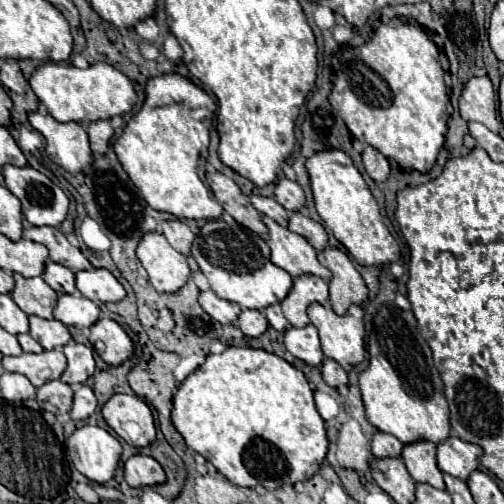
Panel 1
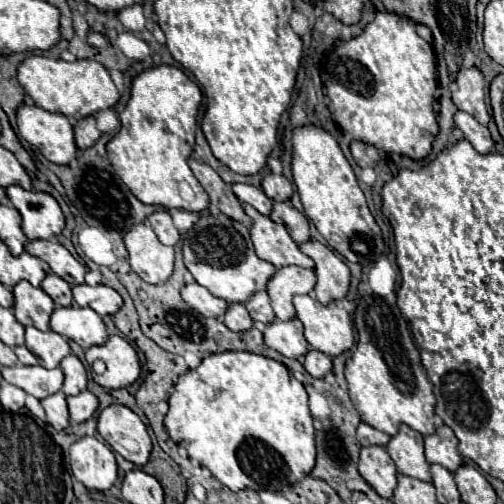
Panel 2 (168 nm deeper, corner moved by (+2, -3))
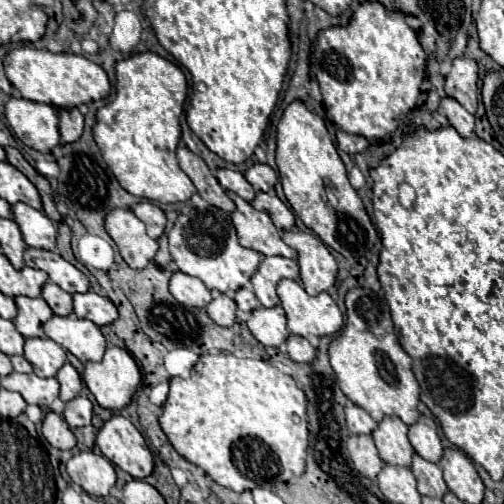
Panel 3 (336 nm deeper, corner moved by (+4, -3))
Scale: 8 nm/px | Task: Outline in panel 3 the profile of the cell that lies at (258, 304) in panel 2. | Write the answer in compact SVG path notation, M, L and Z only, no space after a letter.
M238 288L234 292L234 302L240 310L244 312L250 312L250 308L258 308L258 298L254 296L254 292L250 292L250 288Z

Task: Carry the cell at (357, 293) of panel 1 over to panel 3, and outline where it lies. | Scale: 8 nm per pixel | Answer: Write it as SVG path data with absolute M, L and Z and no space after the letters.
M284 230L282 240L298 252L300 282L306 292L316 296L318 292L326 292L334 286L338 264L316 234Z

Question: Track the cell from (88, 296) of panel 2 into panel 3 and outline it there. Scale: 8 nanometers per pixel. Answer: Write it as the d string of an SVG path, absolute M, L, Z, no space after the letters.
M96 292L74 294L74 314L78 318L86 318L94 322L96 326L112 324L118 318L116 306L108 298L98 296Z

